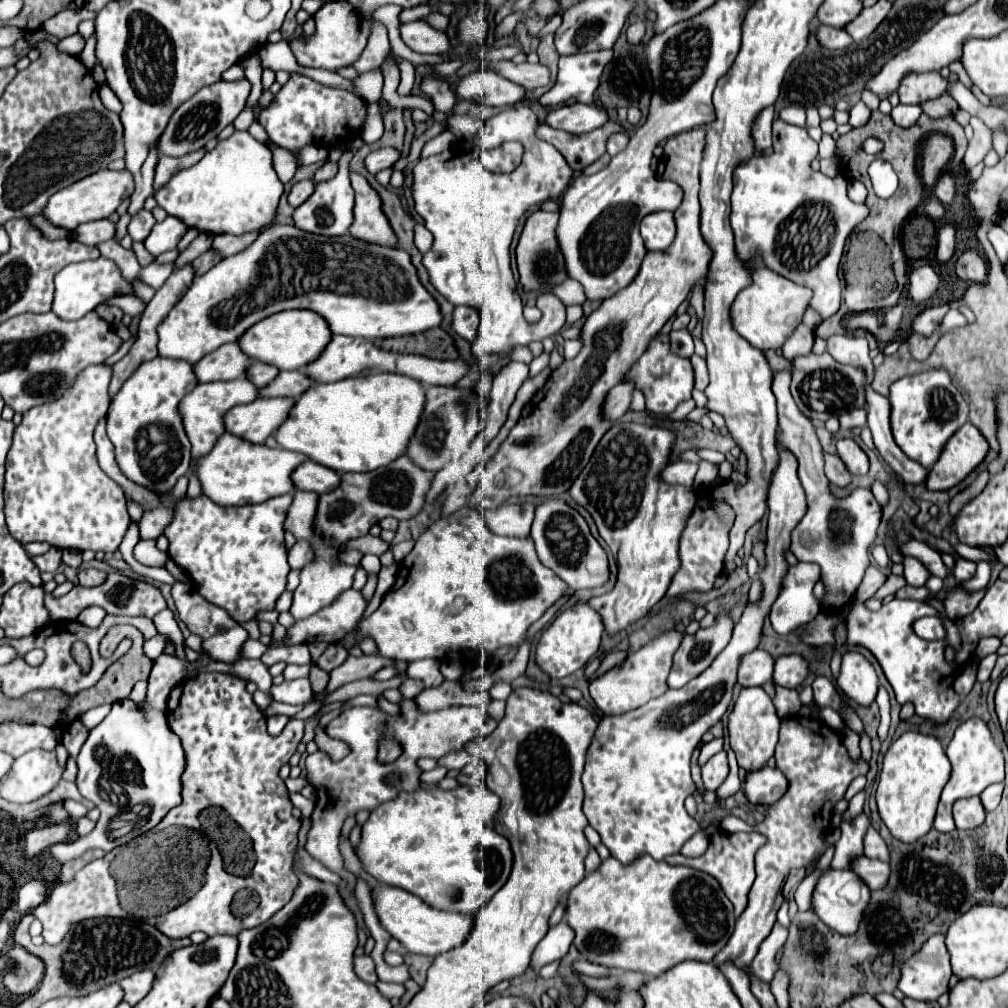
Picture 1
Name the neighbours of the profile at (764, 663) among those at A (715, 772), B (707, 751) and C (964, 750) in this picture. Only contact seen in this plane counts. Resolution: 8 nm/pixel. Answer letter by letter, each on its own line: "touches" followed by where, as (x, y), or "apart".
A: apart
B: apart
C: apart

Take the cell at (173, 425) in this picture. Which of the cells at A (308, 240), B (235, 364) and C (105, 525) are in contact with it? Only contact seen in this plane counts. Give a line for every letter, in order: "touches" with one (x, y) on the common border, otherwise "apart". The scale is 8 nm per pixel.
A: touches (177, 358)
B: touches (195, 375)
C: touches (108, 407)

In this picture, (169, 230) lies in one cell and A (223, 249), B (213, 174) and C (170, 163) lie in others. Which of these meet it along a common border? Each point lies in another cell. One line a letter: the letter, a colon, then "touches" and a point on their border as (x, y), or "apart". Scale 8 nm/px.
A: apart
B: touches (179, 220)
C: apart

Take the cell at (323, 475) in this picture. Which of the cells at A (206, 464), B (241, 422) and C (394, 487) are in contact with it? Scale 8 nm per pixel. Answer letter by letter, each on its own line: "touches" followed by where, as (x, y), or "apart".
A: touches (293, 471)
B: apart
C: touches (334, 488)

